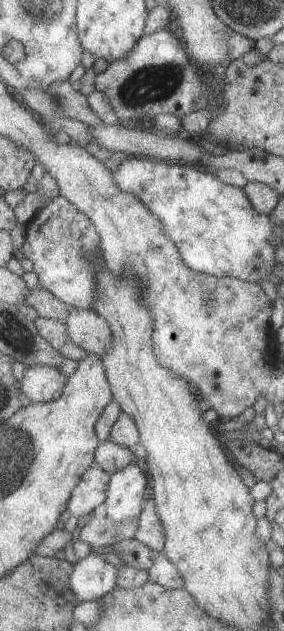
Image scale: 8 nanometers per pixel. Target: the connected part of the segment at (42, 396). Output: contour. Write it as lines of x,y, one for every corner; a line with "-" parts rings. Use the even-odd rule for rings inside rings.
39,365
27,370
21,385
23,393
35,404
50,403
65,394
69,379
57,367

